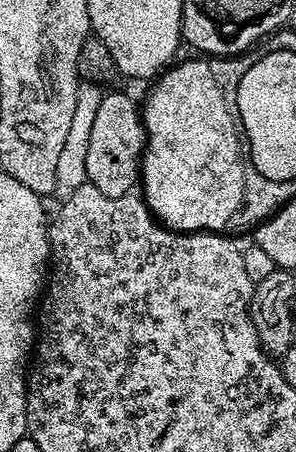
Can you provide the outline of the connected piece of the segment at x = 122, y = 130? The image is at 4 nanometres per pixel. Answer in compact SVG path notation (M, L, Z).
M104 93L93 129L89 136L89 149L85 156L87 181L97 192L120 198L132 193L141 178L143 147L147 145L147 132L143 129L140 107L127 94Z

